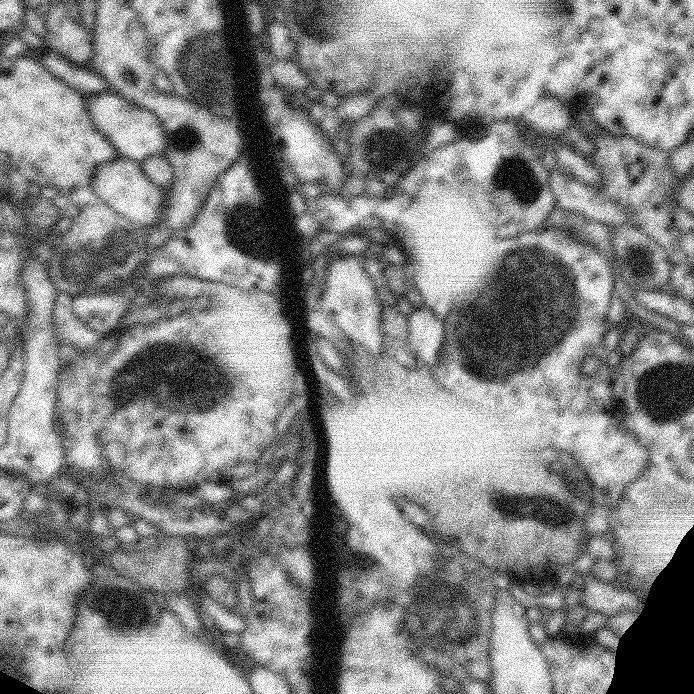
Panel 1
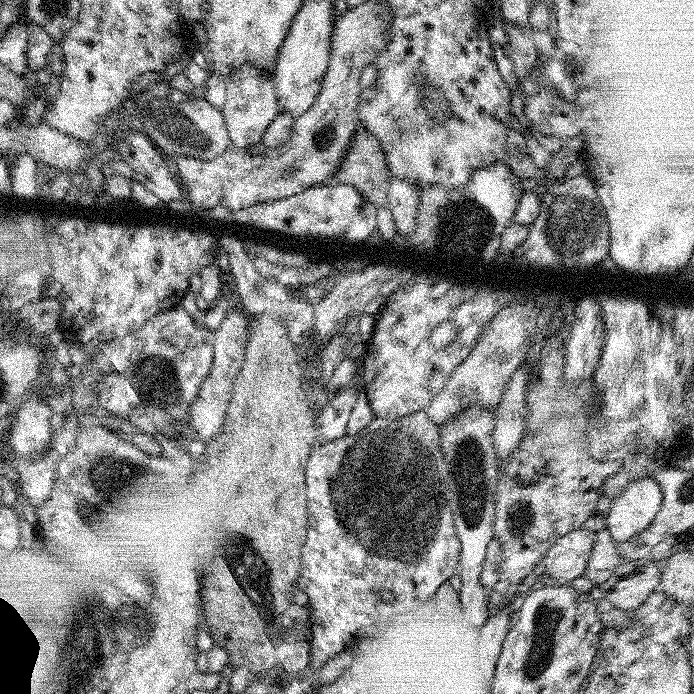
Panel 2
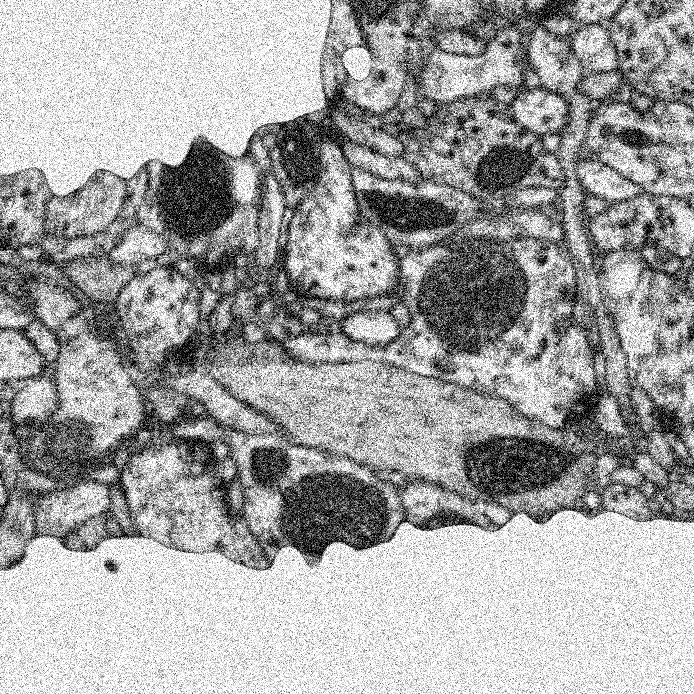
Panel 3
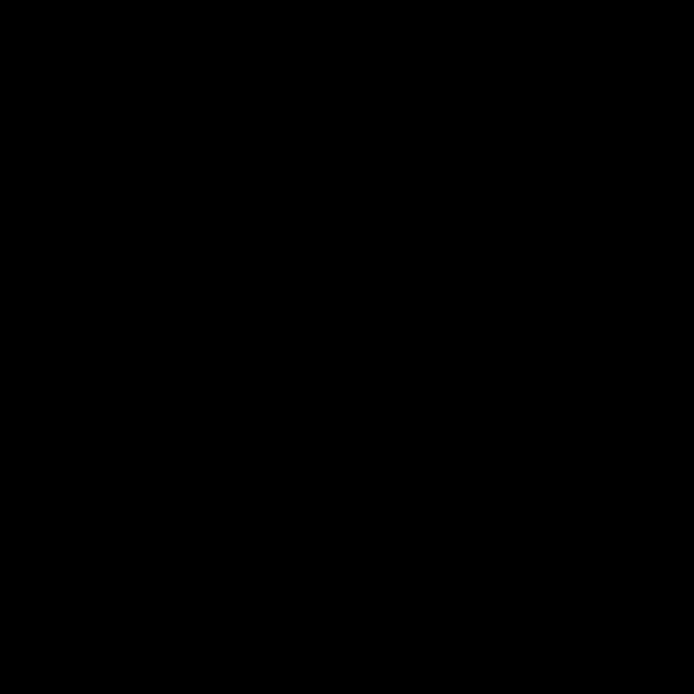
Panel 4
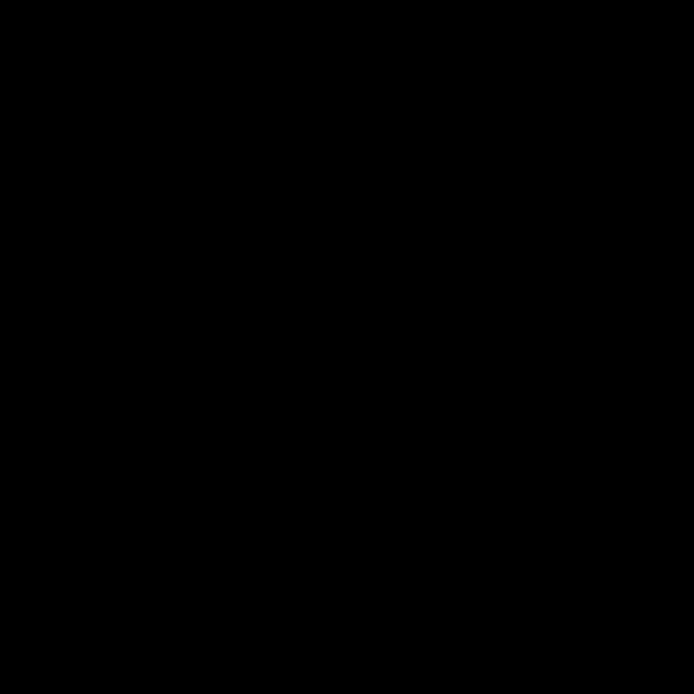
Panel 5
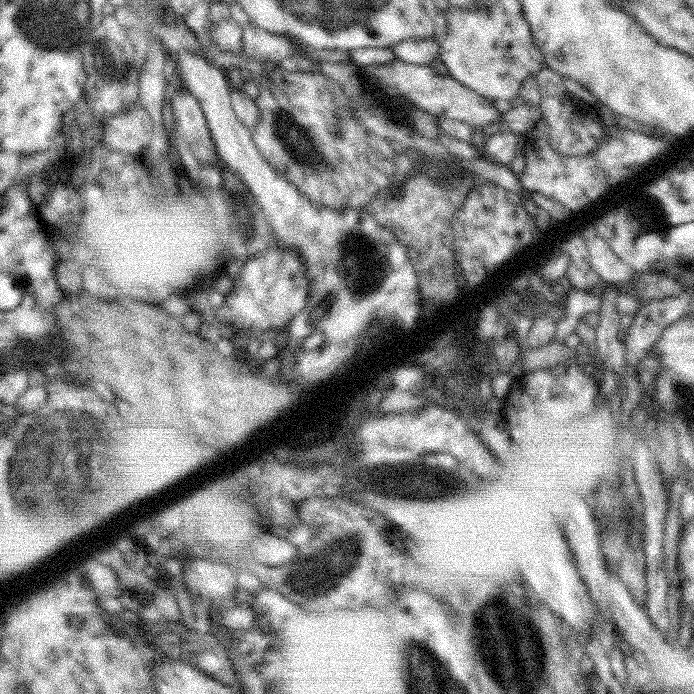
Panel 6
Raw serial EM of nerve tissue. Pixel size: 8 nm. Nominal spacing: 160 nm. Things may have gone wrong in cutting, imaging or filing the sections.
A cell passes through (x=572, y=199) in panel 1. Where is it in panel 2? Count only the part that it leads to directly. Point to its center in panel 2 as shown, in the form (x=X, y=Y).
(x=511, y=420)

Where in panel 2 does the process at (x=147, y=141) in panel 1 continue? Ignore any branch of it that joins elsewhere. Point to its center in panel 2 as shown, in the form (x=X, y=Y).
(x=302, y=61)

